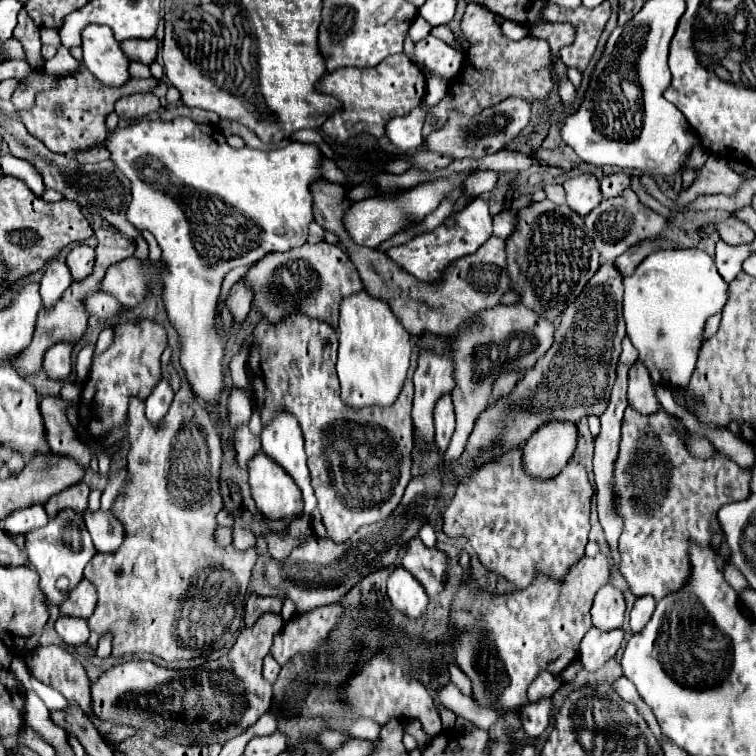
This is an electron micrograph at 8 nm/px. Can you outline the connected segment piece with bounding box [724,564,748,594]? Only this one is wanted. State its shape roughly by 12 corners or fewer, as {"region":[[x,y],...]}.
{"region":[[726,566],[728,584],[740,594],[746,590],[746,578],[734,568]]}

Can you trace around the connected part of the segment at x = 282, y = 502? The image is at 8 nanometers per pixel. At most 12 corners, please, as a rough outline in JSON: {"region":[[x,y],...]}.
{"region":[[262,450],[248,462],[262,516],[302,512],[292,476]]}

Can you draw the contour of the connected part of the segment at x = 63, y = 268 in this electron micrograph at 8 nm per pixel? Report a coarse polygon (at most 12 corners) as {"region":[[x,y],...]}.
{"region":[[52,260],[40,282],[44,308],[62,298],[72,276],[66,262]]}

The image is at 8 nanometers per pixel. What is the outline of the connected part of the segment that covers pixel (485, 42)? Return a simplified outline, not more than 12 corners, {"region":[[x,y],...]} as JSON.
{"region":[[468,4],[466,68],[430,108],[478,116],[512,96],[546,100],[546,40],[502,36],[494,14]]}

